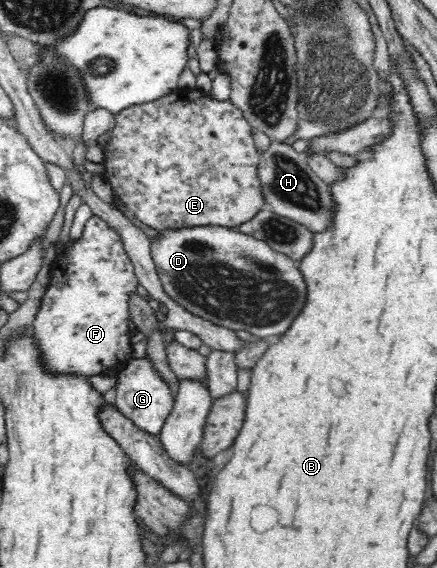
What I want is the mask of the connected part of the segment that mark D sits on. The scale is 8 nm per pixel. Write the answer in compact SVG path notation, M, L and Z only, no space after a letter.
M219 226L182 228L182 231L164 230L160 231L160 236L151 240L150 249L152 249L152 258L154 259L158 276L162 283L164 283L164 287L166 287L168 295L170 295L170 297L174 297L174 300L178 301L180 305L188 309L188 311L192 314L201 316L214 324L229 328L229 330L244 330L250 333L254 338L261 337L264 339L269 338L274 340L284 332L288 331L290 323L303 307L306 298L306 285L303 281L301 272L297 267L297 262L285 254L276 252L263 240L256 240L253 236L242 234L240 230L222 228Z

